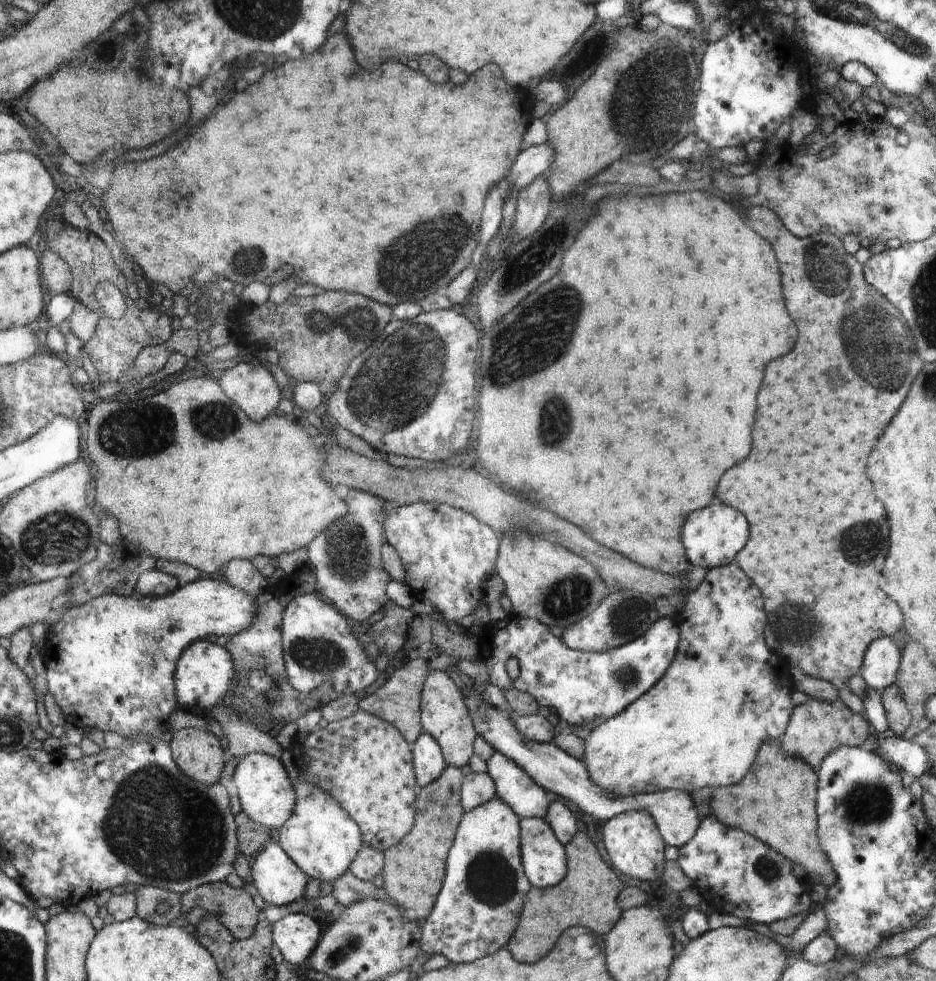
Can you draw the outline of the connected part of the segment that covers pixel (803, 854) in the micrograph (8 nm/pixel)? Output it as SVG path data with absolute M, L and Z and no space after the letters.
M766 740L758 750L758 770L750 770L746 782L712 789L712 814L730 828L744 828L744 832L762 838L766 846L798 862L808 876L818 876L827 888L837 881L837 874L817 836L816 772L796 758L786 758L780 740Z

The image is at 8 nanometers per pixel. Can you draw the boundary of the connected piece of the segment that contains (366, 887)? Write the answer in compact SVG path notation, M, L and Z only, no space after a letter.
M350 869L331 884L333 885L332 894L341 909L346 909L350 904L364 900L364 898L388 899L382 888L377 888L373 882L356 878Z

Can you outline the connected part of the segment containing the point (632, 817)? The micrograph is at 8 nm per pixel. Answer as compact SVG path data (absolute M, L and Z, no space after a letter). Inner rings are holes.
M628 811L617 814L602 823L604 846L612 864L630 878L656 880L664 872L664 841L653 815L642 811Z

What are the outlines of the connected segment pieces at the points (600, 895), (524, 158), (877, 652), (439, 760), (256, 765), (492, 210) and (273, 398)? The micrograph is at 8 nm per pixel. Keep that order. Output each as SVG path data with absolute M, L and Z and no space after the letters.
M577 831L572 840L564 845L569 867L564 880L546 889L533 886L526 894L518 926L506 946L512 951L513 957L518 958L518 962L532 964L542 960L554 949L562 932L572 926L584 926L591 933L598 934L601 940L619 921L620 908L616 904L614 910L614 898L620 898L620 878L604 864L586 833Z
M548 142L522 150L515 159L514 168L510 170L510 176L508 176L510 188L514 192L519 192L528 184L532 184L532 180L536 180L538 176L543 176L552 166L554 156L556 156L556 152Z
M878 638L866 650L860 676L869 688L882 692L896 682L901 658L901 651L892 644L892 638Z
M421 734L414 742L414 774L418 784L428 786L445 772L446 760L441 745L431 734Z
M264 753L247 754L237 766L234 779L239 789L242 808L252 820L268 829L280 829L293 816L297 796L294 796L294 788L284 766L276 757L272 758Z
M502 184L494 186L488 192L480 221L480 244L490 244L502 223L505 194Z
M239 363L221 378L226 394L237 402L254 422L262 422L278 408L283 395L274 376L264 366Z

